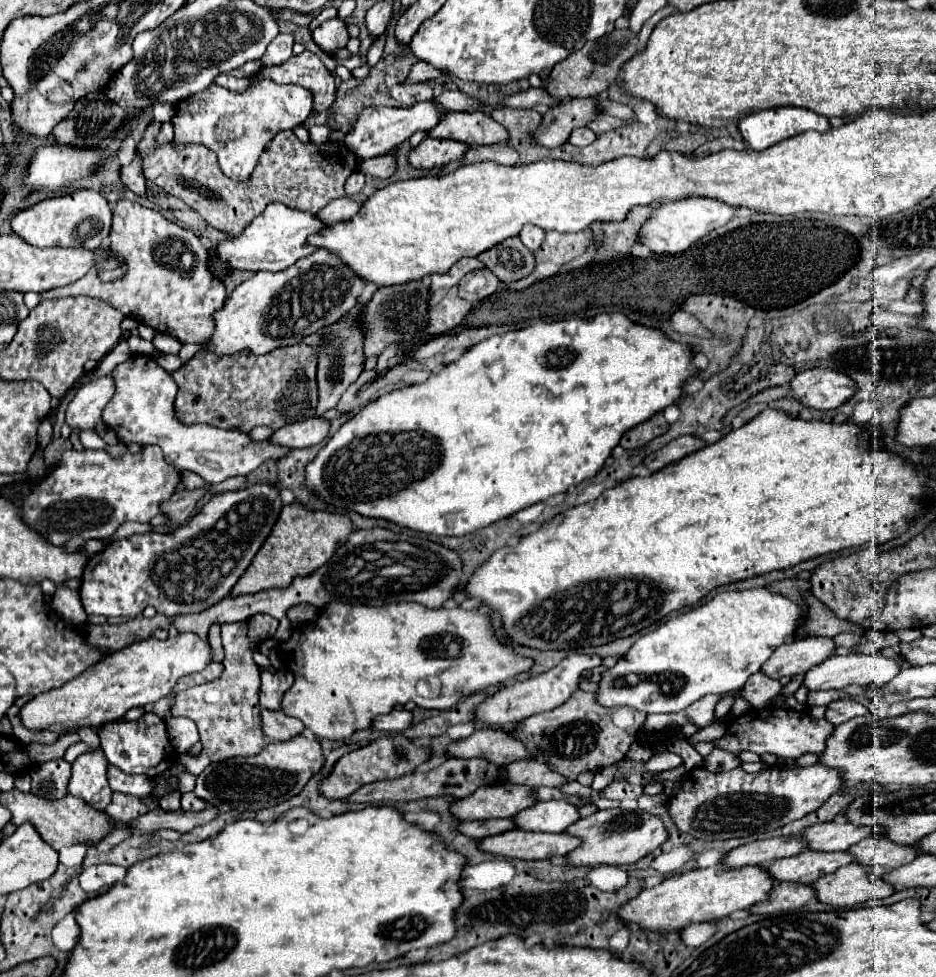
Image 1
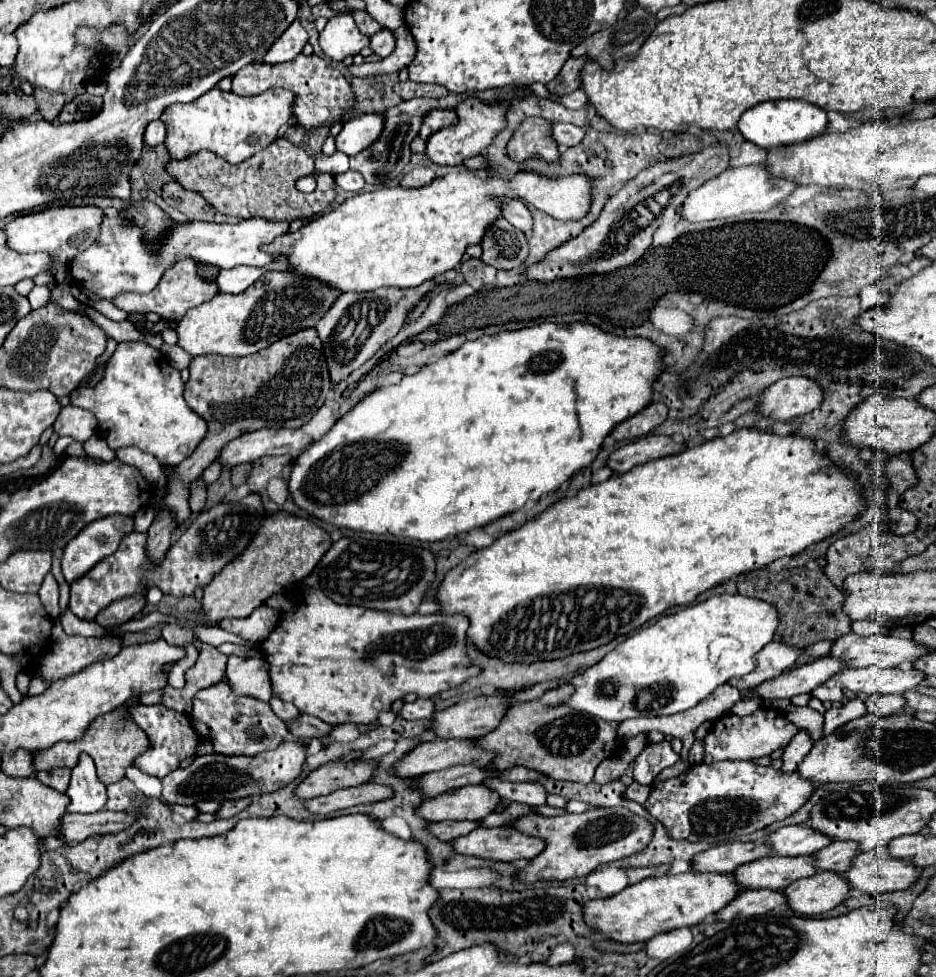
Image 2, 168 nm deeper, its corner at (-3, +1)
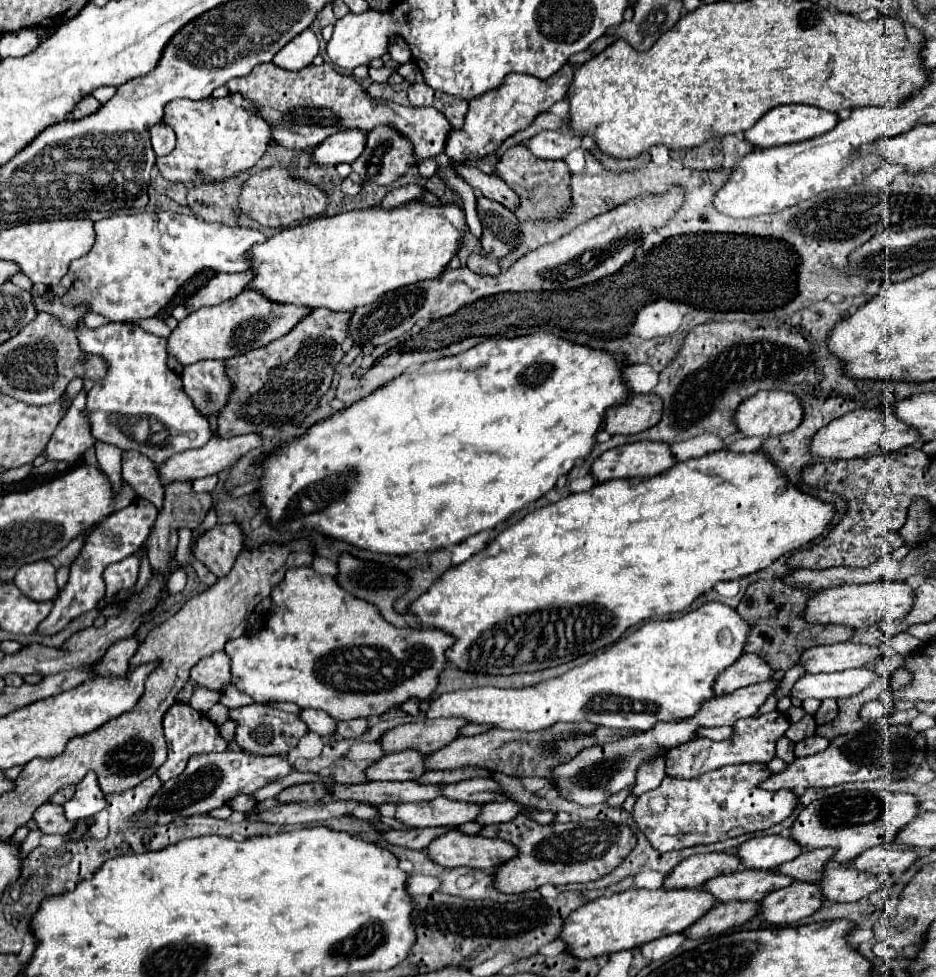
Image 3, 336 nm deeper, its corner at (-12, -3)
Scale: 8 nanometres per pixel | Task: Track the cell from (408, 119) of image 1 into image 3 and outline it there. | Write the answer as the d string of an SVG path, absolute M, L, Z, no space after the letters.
M341 130L329 136L313 152L313 162L321 166L335 166L339 162L353 162L363 154L367 142L365 130Z

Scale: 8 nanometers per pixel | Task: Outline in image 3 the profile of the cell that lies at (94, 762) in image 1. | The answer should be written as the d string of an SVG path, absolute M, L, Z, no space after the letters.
M87 772L85 778L77 784L73 798L63 804L65 816L67 816L69 822L75 822L75 820L81 820L81 818L87 818L87 816L95 816L105 806L107 806L105 794L99 788L95 772Z

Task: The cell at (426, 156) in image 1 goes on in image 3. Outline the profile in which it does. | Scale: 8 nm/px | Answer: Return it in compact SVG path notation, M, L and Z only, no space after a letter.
M571 64L561 68L561 74L553 74L553 78L549 78L549 82L541 82L541 80L537 80L533 76L527 76L527 74L509 74L509 76L505 76L505 82L497 90L491 90L489 94L481 94L481 96L469 100L469 112L465 116L465 124L461 128L451 130L451 134L447 136L447 142L445 142L447 158L451 162L473 162L473 160L479 160L479 158L485 158L485 156L493 154L509 136L513 136L519 130L525 130L537 114L547 112L555 102L563 100L571 82L573 82L573 66Z

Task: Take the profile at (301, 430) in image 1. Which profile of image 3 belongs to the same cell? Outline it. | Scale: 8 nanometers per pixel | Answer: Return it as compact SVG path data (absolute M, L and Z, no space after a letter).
M247 434L247 436L237 436L237 438L225 438L225 440L213 436L203 448L187 450L185 454L181 454L177 458L169 458L169 462L157 466L157 472L159 472L159 478L163 484L167 484L171 480L197 480L203 476L211 476L211 474L219 474L223 470L229 470L231 464L235 464L249 450L255 450L261 446L263 446L263 438L259 434Z

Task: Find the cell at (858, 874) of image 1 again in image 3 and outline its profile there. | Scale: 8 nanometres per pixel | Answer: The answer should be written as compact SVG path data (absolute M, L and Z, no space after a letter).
M793 882L787 888L773 890L773 894L761 900L761 916L775 926L785 926L815 914L823 902L821 886L813 882Z

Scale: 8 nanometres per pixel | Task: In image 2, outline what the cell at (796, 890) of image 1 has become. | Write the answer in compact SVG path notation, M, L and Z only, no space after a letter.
M742 890L724 910L716 912L716 920L732 922L736 918L760 916L782 904L786 904L786 898L778 890Z

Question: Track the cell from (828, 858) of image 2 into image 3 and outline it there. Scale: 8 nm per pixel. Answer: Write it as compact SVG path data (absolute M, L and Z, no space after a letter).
M829 848L809 850L809 852L803 852L793 862L787 862L785 866L781 866L777 870L781 874L787 874L787 876L801 880L801 882L819 882L823 878L823 868L833 858L833 854L835 852Z

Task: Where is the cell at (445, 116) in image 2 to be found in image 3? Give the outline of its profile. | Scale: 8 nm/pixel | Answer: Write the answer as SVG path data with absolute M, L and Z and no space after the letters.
M269 62L255 66L249 76L229 80L227 88L231 92L243 94L245 98L251 98L257 104L263 118L267 118L267 122L271 124L273 140L277 140L285 148L295 150L315 148L339 130L361 128L369 132L375 126L393 124L413 142L415 158L419 162L441 154L445 148L447 134L451 130L449 120L439 110L413 106L407 108L383 98L375 100L359 86L359 82L351 74L343 74L335 70L331 64L311 64L299 72L289 72Z

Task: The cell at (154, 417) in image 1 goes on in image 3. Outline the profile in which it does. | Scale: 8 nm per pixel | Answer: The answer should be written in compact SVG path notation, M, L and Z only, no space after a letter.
M129 322L107 324L97 330L89 330L87 326L77 328L77 338L81 342L81 350L89 354L99 354L107 360L109 372L101 382L95 382L87 394L87 416L91 420L91 432L97 440L105 444L113 444L121 450L135 450L145 454L155 464L163 464L175 454L185 450L201 448L209 438L213 438L213 428L209 418L203 416L193 400L185 394L181 378L167 366L167 340L155 334L149 334Z

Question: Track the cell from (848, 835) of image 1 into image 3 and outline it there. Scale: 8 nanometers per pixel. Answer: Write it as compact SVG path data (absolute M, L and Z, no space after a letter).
M759 836L739 846L741 864L761 870L775 870L777 866L795 860L799 854L803 854L803 848L793 838L785 836Z

